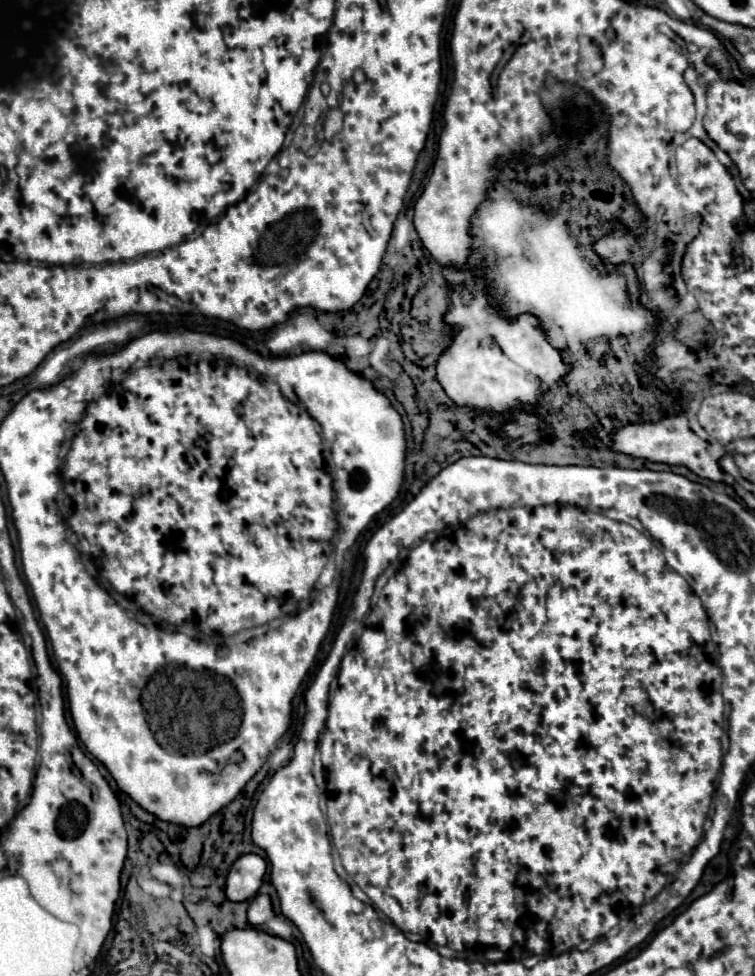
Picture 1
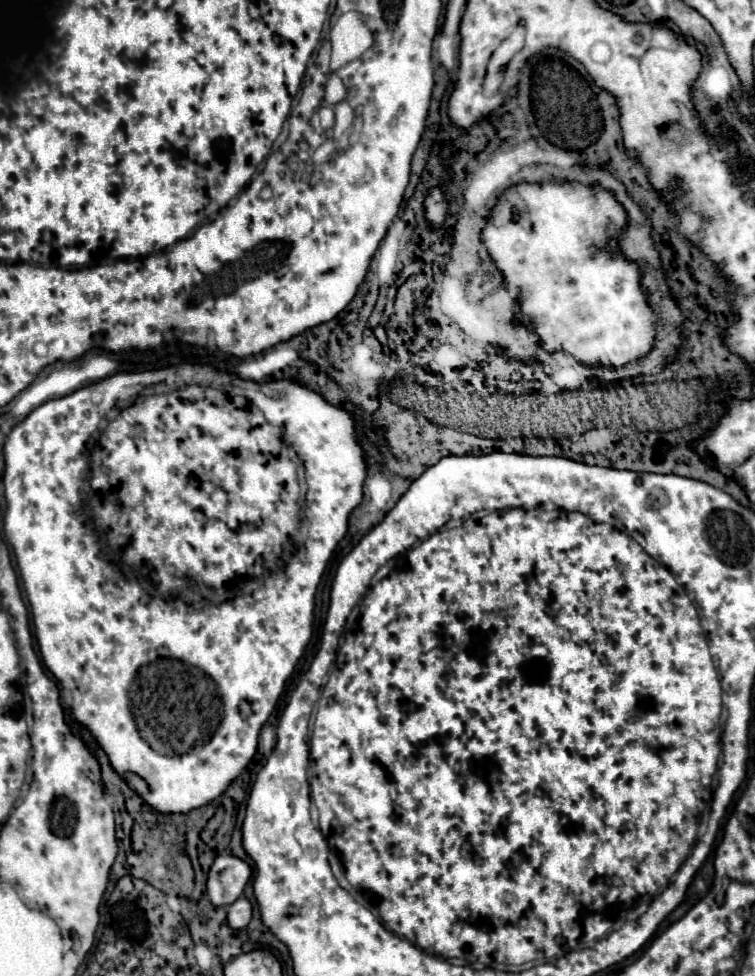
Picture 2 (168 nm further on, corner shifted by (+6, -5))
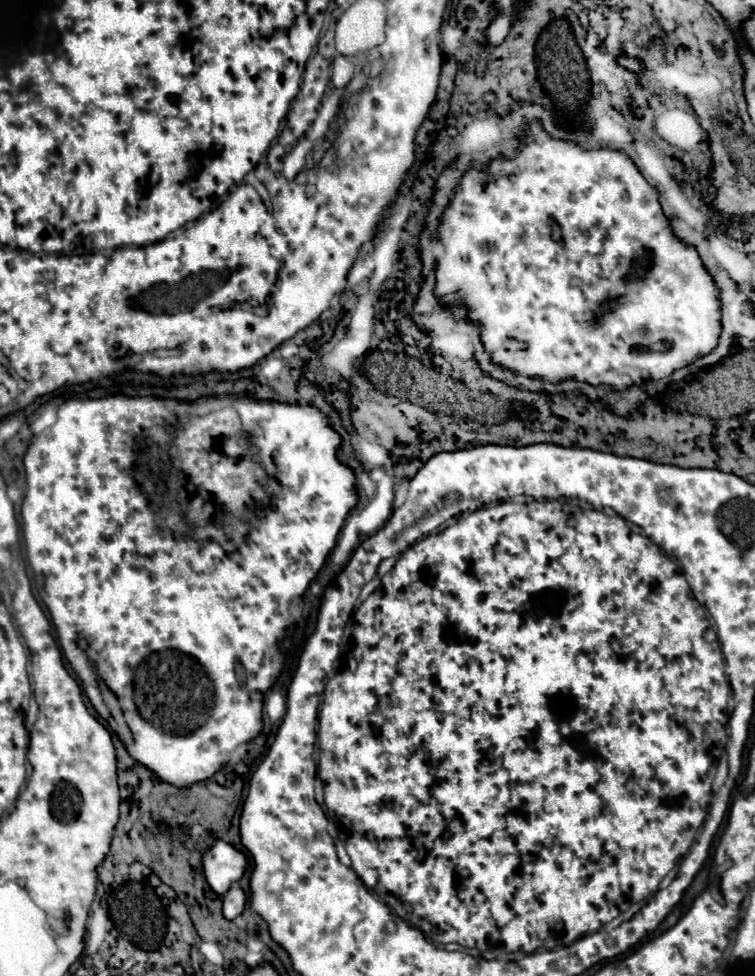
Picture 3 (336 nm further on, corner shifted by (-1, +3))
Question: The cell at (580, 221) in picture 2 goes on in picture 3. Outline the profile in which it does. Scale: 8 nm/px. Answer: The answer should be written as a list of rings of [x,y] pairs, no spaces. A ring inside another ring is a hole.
[[[531,124],[525,146],[515,160],[497,158],[489,164],[489,170],[471,170],[463,176],[463,182],[455,190],[455,198],[443,214],[439,242],[443,242],[445,246],[445,256],[437,262],[437,298],[447,306],[465,304],[471,310],[469,318],[481,324],[481,342],[491,352],[493,362],[521,374],[543,376],[549,382],[577,378],[589,384],[611,384],[623,390],[631,384],[639,384],[643,378],[669,376],[673,370],[687,366],[699,356],[711,352],[719,340],[719,300],[713,278],[703,268],[695,248],[681,244],[673,236],[669,220],[663,216],[663,210],[659,206],[657,190],[647,184],[647,180],[639,174],[635,164],[623,152],[607,148],[581,150],[577,144],[549,138],[539,124]]]

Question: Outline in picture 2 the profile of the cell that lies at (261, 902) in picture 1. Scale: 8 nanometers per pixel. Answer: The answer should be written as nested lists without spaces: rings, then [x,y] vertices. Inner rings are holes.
[[[240,896],[234,904],[226,908],[226,912],[228,912],[228,924],[234,930],[240,930],[240,928],[246,928],[252,918],[252,904],[244,896]]]

